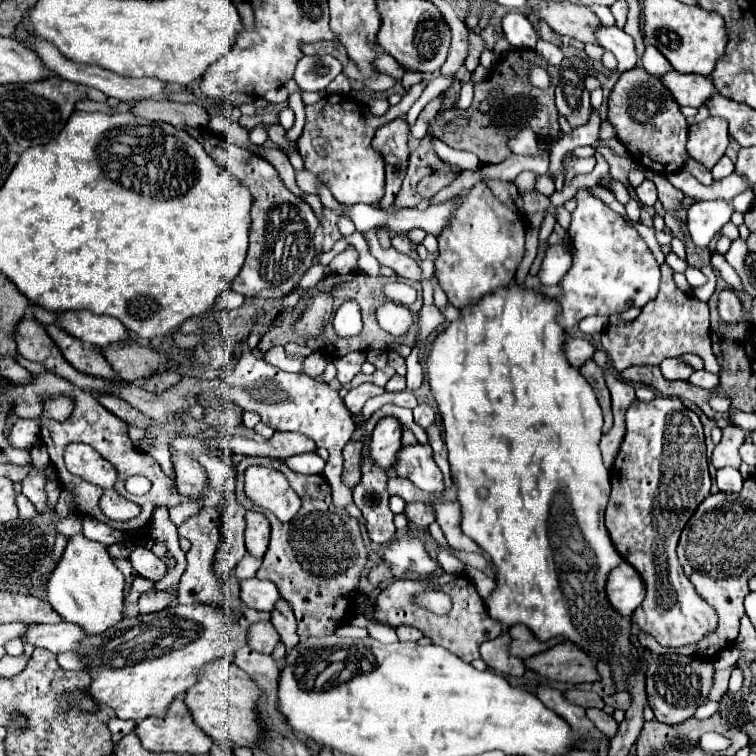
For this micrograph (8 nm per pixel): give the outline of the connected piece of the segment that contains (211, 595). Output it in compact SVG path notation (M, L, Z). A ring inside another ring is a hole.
M204 508L200 514L192 516L188 522L184 522L178 528L178 534L182 538L188 538L192 542L190 552L186 554L186 572L180 578L180 604L210 604L216 608L224 606L226 594L222 590L222 582L216 576L216 550L220 546L220 530L216 526L216 508Z

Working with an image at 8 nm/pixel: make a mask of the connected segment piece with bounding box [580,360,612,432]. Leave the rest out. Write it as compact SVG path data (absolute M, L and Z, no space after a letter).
M588 360L588 362L582 364L580 374L592 386L592 390L594 390L594 394L596 394L600 406L602 406L602 412L604 412L602 432L608 432L612 428L612 410L610 410L610 392L608 392L608 386L606 386L606 380L604 380L604 372L594 360Z

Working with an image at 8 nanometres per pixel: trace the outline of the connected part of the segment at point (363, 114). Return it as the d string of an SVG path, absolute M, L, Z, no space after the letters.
M416 84L404 94L402 102L390 106L384 116L374 116L368 106L356 102L348 96L328 94L320 102L306 106L306 124L302 136L298 140L298 152L304 160L304 168L316 174L332 192L332 196L340 204L374 204L384 196L384 160L382 156L372 150L370 142L376 130L408 112L408 108L418 100L426 86Z

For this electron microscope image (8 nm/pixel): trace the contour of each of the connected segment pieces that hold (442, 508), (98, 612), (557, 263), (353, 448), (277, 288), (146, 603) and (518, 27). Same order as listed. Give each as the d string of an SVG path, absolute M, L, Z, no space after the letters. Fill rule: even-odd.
M436 500L430 502L430 506L434 508L436 514L436 522L444 532L444 538L450 546L458 548L458 550L466 550L466 552L480 552L478 544L474 540L470 540L462 530L460 530L460 504L458 502L444 502L444 500Z
M74 534L48 580L46 600L62 620L78 624L84 632L100 634L122 618L124 574L114 566L106 544L88 540L84 534Z
M550 246L546 250L546 256L544 256L540 272L538 272L540 282L544 286L560 284L562 276L568 272L570 264L572 264L572 256L570 256L568 248L564 248L564 246Z
M348 442L344 446L344 476L342 482L352 488L356 482L360 482L360 468L362 468L362 450L364 442Z
M182 126L188 134L192 134L208 152L208 156L226 168L242 186L252 192L252 226L250 226L250 248L244 260L244 266L236 280L232 282L232 290L240 292L246 298L282 298L296 288L300 278L310 270L314 264L314 232L318 228L318 220L312 208L298 196L294 196L278 178L272 164L264 158L256 156L250 150L238 148L228 140L226 152L226 138L206 128Z
M148 590L138 598L138 610L140 614L150 614L150 612L160 612L168 606L168 598L164 592L158 590Z
M508 12L508 14L502 18L502 30L504 30L504 36L506 36L506 40L510 42L510 46L534 50L538 34L536 34L534 26L530 24L530 20L528 20L524 14Z

